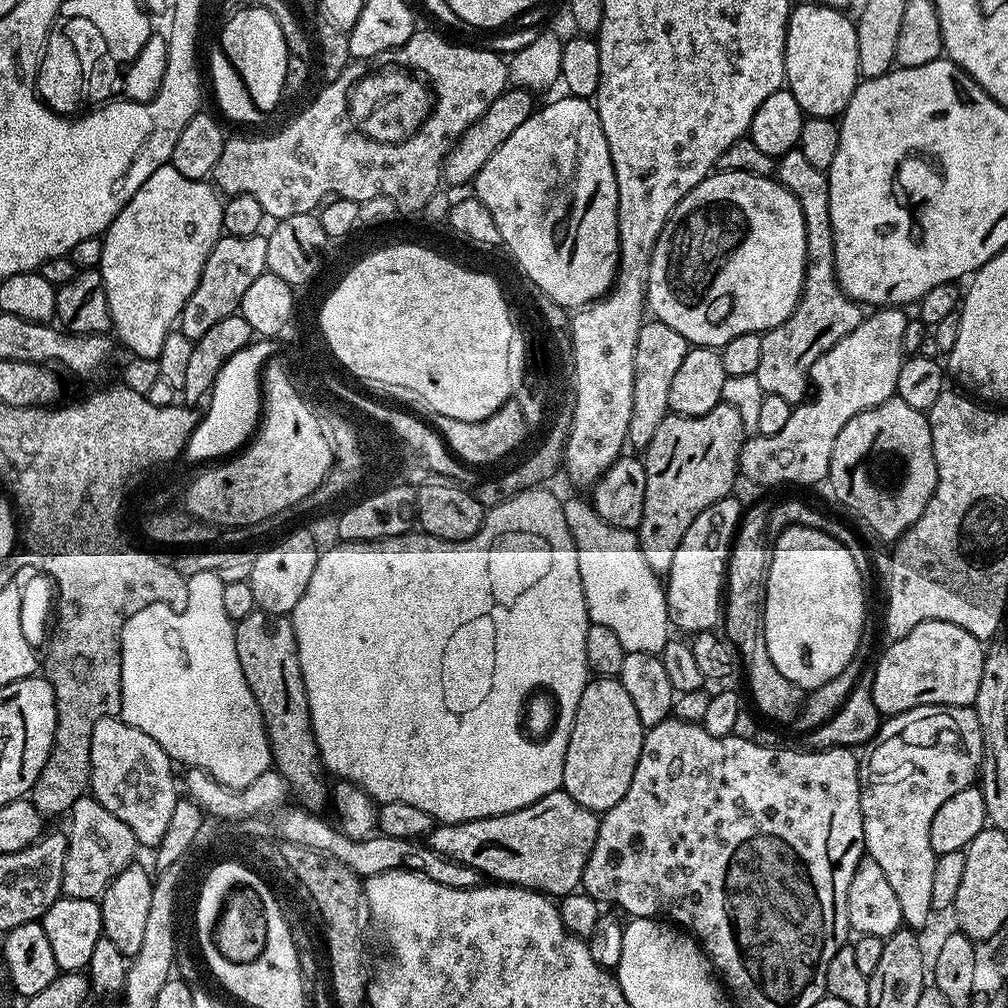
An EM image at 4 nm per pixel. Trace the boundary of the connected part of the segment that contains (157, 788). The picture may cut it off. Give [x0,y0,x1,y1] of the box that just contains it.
[90,716,178,849]

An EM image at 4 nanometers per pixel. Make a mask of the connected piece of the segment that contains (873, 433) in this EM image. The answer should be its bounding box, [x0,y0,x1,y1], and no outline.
[826,398,936,542]

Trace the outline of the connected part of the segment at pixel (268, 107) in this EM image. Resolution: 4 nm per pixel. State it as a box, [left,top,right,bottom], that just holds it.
[219,7,290,114]

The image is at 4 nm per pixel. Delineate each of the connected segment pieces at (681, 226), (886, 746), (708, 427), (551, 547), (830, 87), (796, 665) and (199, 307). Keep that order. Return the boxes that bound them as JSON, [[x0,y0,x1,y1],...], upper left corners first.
[[646,171,806,349],[859,704,983,930],[638,402,746,574],[290,486,590,824],[784,2,862,117],[762,523,866,690],[178,235,267,342]]

